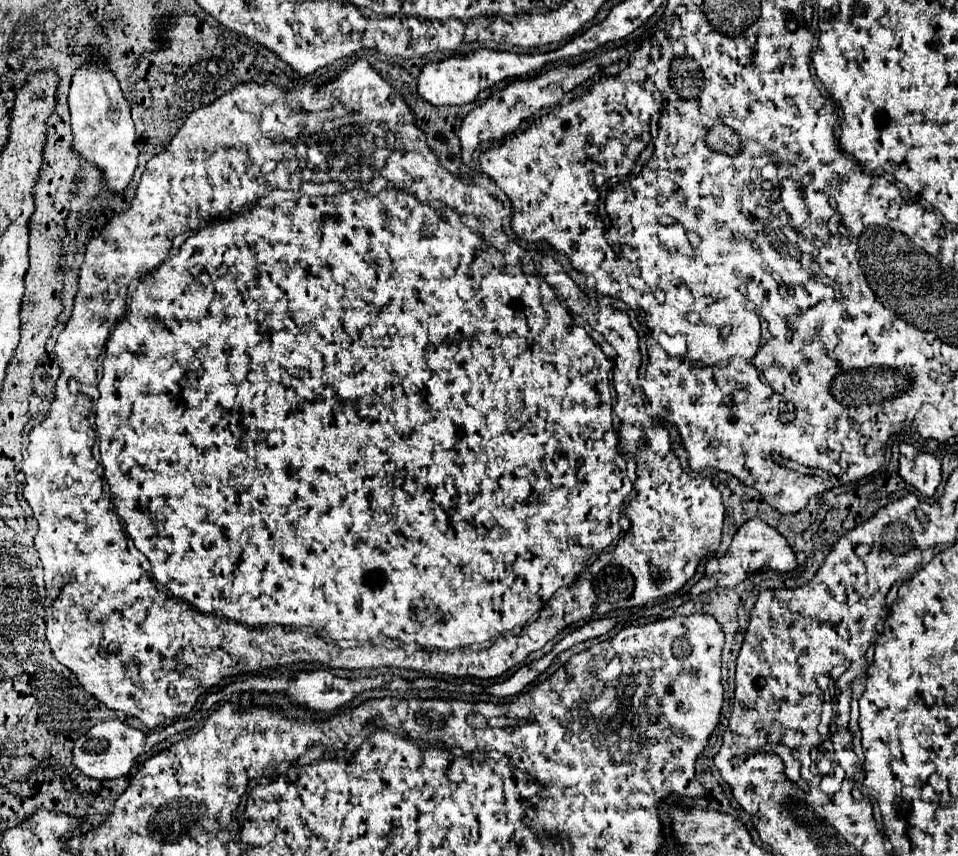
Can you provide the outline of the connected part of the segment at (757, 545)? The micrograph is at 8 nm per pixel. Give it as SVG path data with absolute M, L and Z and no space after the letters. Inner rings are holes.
M751 519L743 527L739 527L739 531L733 535L733 541L723 557L707 561L705 577L697 583L697 587L701 591L709 591L715 587L735 587L737 583L745 581L751 573L759 569L773 569L779 573L789 573L795 567L797 567L795 553L791 551L787 539L781 533L777 533L777 529L763 523L761 519Z

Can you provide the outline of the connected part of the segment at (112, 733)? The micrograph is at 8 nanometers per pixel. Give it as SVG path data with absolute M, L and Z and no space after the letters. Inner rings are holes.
M105 721L95 725L91 731L87 731L87 735L79 737L75 741L75 749L73 749L73 763L75 767L79 767L87 777L93 779L117 779L129 773L129 769L133 767L135 759L145 753L147 749L147 735L143 731L137 731L121 721Z

